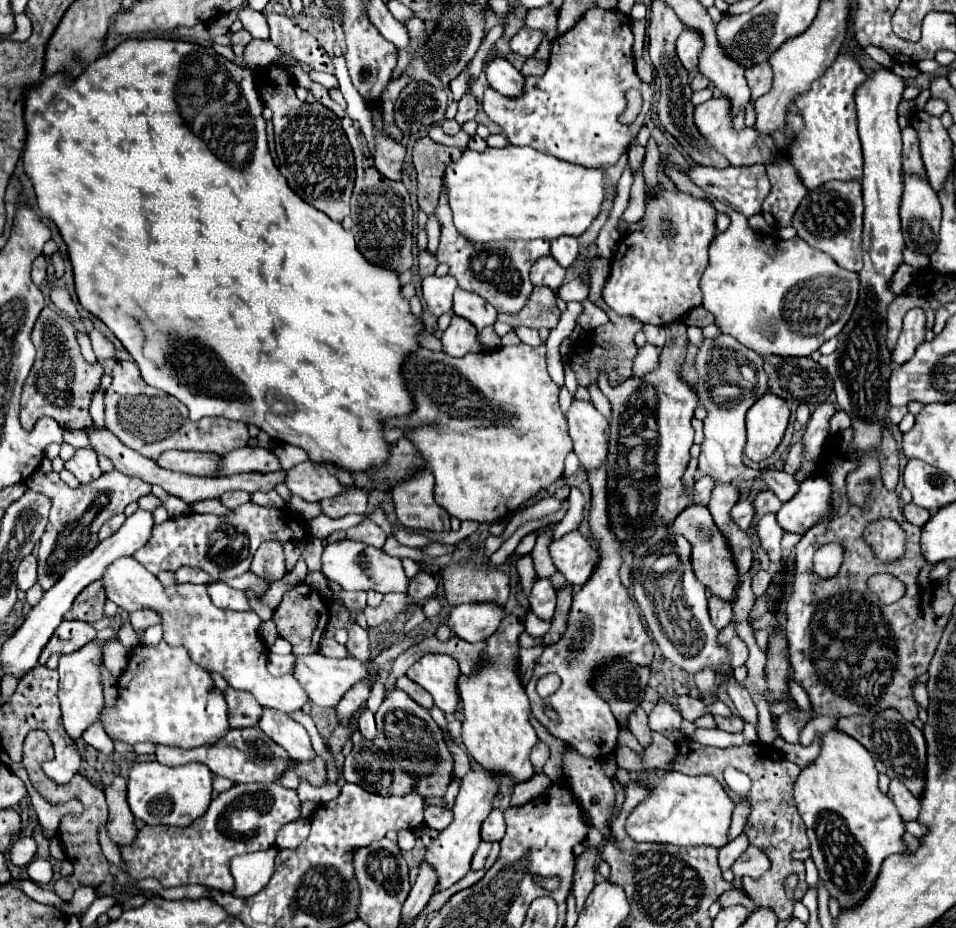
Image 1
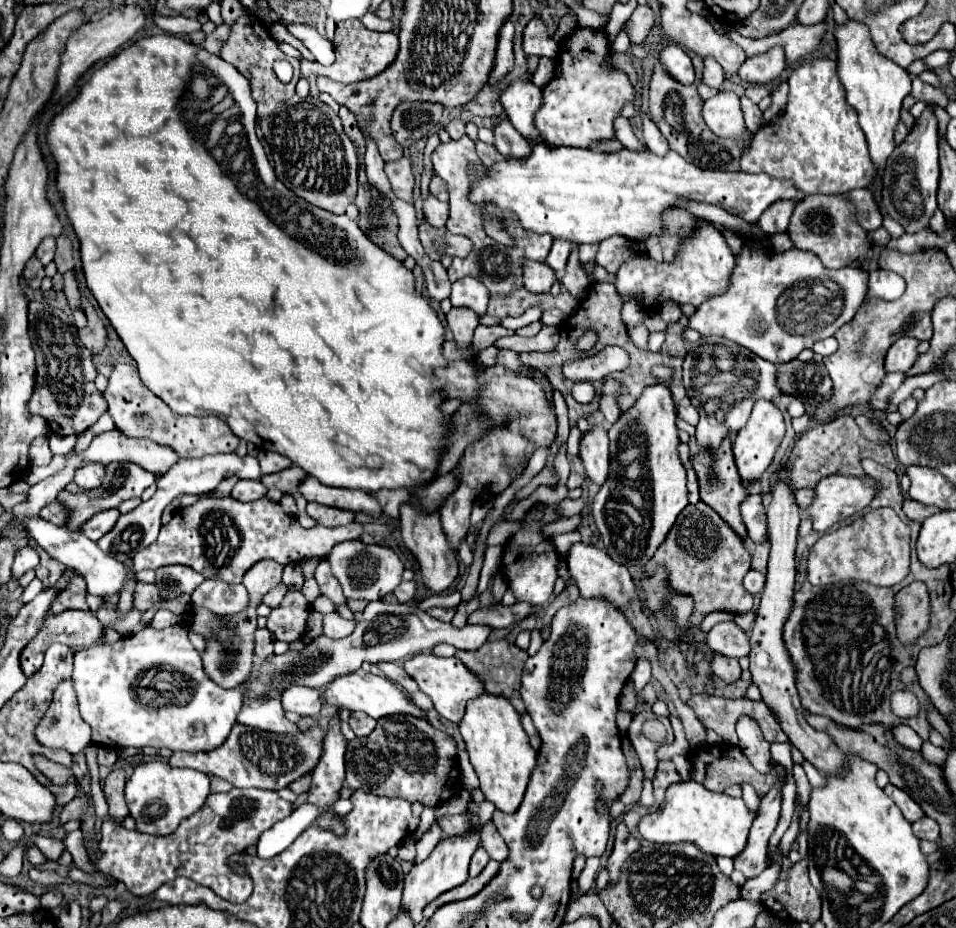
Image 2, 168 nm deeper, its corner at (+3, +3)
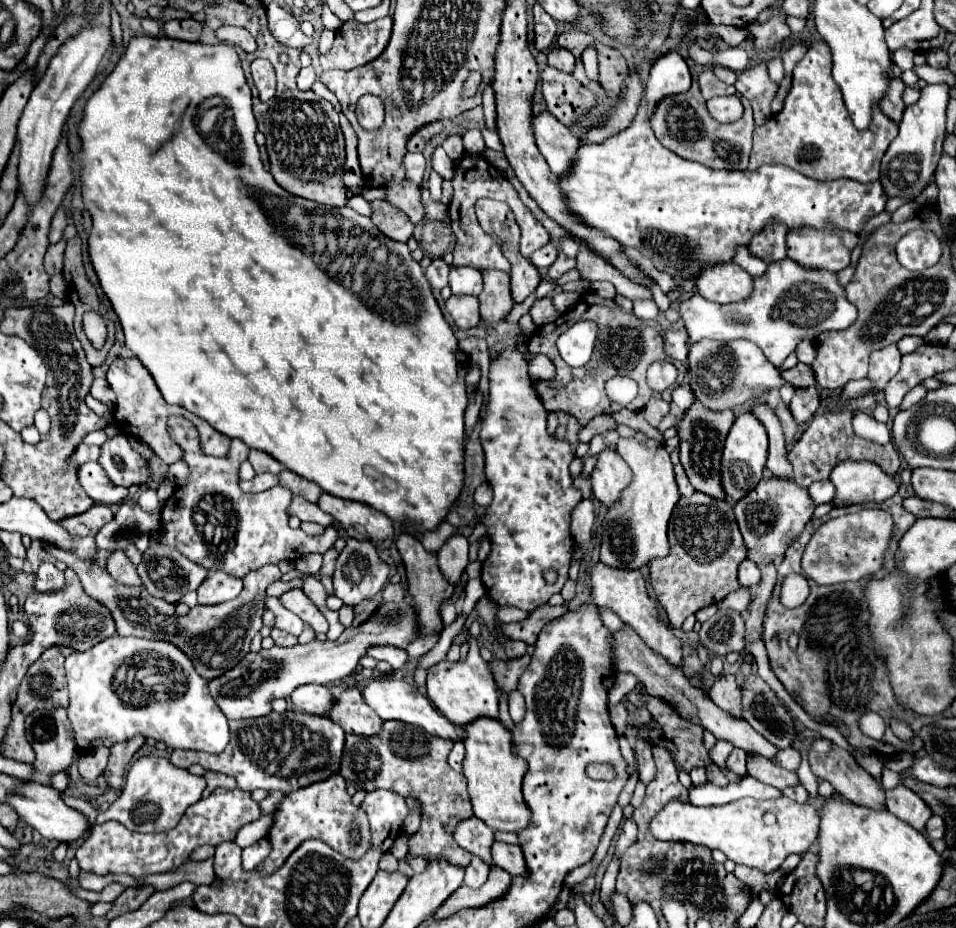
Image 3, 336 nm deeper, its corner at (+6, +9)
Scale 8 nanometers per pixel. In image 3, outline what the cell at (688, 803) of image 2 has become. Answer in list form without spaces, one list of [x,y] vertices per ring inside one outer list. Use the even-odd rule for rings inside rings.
[[[744,797],[718,807],[694,807],[692,803],[670,801],[652,819],[650,833],[662,841],[690,841],[720,849],[734,863],[750,865],[762,873],[776,871],[790,853],[806,853],[818,835],[818,811],[810,803],[794,803],[788,797],[760,801]]]

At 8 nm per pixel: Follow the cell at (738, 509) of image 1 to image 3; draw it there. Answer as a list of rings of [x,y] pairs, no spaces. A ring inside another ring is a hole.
[[[762,479],[746,497],[742,497],[736,507],[736,521],[740,525],[744,543],[748,547],[748,559],[754,563],[770,563],[778,557],[782,557],[788,549],[788,545],[800,535],[808,519],[812,517],[814,505],[808,495],[808,491],[794,481],[782,481],[782,479]]]

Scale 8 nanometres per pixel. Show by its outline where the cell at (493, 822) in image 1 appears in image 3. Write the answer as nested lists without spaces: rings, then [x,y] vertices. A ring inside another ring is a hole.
[[[494,841],[492,843],[492,861],[494,861],[494,865],[502,867],[510,875],[524,875],[526,877],[524,855],[522,855],[522,849],[518,845]]]

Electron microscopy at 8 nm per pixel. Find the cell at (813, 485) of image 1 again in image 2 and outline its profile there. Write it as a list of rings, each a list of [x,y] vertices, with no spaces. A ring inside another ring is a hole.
[[[829,475],[823,477],[815,487],[815,503],[805,511],[813,519],[815,531],[829,531],[835,523],[851,517],[853,513],[865,509],[877,489],[873,477],[847,477],[847,475]]]

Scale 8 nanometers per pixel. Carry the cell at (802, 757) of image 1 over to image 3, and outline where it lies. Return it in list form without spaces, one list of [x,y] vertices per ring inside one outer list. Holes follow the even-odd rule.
[[[794,785],[794,787],[790,787],[790,789],[782,791],[782,793],[784,793],[788,799],[796,801],[796,803],[806,803],[806,801],[808,801],[808,793],[806,793],[804,785]]]

